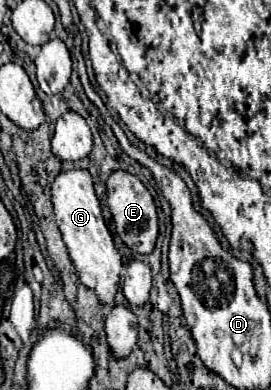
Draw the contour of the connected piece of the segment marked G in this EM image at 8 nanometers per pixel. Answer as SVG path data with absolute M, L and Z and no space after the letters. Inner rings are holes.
M87 170L61 172L51 184L51 200L55 222L63 234L63 242L79 280L97 294L97 300L101 304L113 304L121 280L121 254L113 244L109 228L105 226L101 206L93 190L91 174Z

